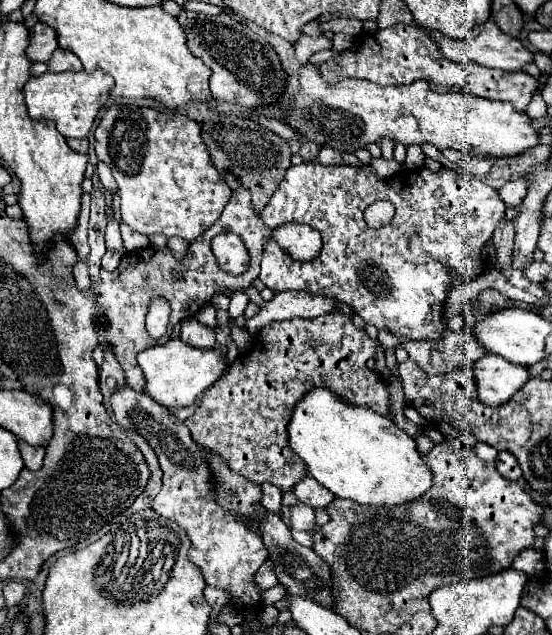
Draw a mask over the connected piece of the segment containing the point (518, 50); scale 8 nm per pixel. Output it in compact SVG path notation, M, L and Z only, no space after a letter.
M488 20L486 24L482 26L476 26L474 30L470 30L470 34L466 38L448 38L444 36L442 32L430 32L426 28L422 28L430 38L436 40L440 52L444 52L444 56L448 60L454 60L454 62L476 62L480 66L488 66L488 68L500 68L500 70L522 70L524 64L532 62L534 54L528 52L524 48L524 44L518 40L518 38L512 38L508 34L504 34L492 20Z

